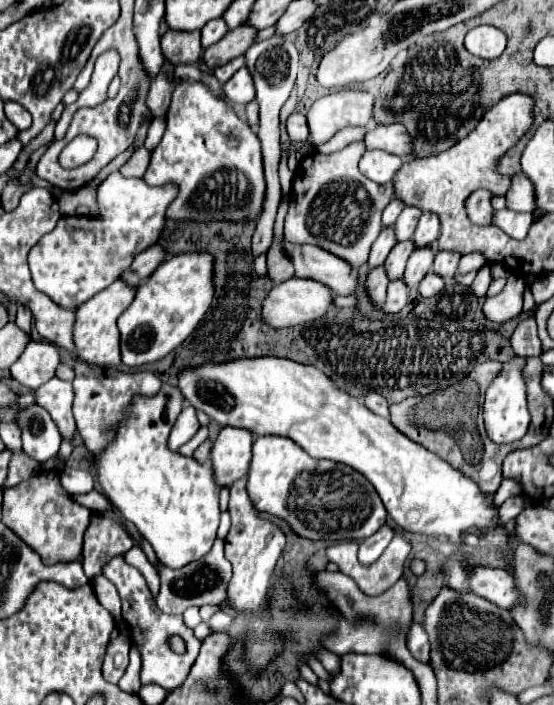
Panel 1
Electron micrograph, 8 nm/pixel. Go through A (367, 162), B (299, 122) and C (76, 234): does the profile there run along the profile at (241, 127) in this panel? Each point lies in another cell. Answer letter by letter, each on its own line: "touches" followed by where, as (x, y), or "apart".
A: apart
B: apart
C: touches (163, 184)

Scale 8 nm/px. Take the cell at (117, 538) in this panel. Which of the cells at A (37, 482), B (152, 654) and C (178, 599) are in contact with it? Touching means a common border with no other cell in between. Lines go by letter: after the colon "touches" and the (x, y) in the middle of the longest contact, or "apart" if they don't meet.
A: touches (83, 535)
B: touches (108, 561)
C: apart

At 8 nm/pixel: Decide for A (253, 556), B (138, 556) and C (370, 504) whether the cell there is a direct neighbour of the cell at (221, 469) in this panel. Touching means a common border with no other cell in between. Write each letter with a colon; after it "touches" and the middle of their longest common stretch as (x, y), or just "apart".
A: touches (237, 479)
B: apart
C: touches (251, 456)

